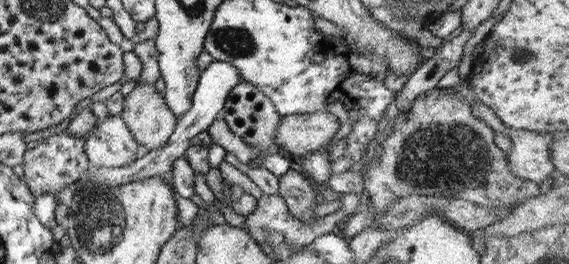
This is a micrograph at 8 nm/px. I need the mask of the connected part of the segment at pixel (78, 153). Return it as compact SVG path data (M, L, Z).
M63 131L38 140L36 147L25 149L21 165L24 170L23 180L28 191L31 194L45 194L45 192L64 190L68 185L72 185L90 167L84 152L84 139L85 135L70 137Z

